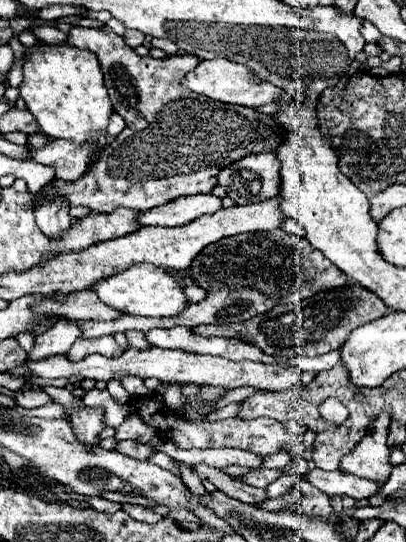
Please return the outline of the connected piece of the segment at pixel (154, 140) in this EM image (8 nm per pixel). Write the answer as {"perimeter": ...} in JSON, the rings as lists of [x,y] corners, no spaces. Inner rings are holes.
{"perimeter":[[[104,25],[100,29],[72,27],[64,45],[88,49],[98,57],[114,111],[124,117],[126,129],[108,143],[108,147],[102,151],[102,157],[94,165],[90,165],[88,171],[80,179],[76,179],[72,183],[56,179],[54,185],[46,185],[42,189],[42,193],[32,195],[36,199],[36,203],[38,203],[40,195],[44,197],[48,191],[58,191],[62,197],[66,197],[70,201],[72,207],[84,205],[98,213],[112,213],[118,207],[148,211],[148,209],[166,205],[168,201],[184,197],[184,195],[210,193],[210,189],[218,183],[216,175],[222,167],[226,167],[250,153],[274,151],[282,141],[284,129],[274,121],[272,115],[260,115],[256,109],[250,109],[250,107],[216,103],[212,99],[206,99],[204,95],[192,93],[186,87],[182,87],[180,81],[184,79],[184,75],[198,65],[198,59],[194,55],[172,55],[172,57],[164,57],[164,59],[140,57],[108,25]]]}

